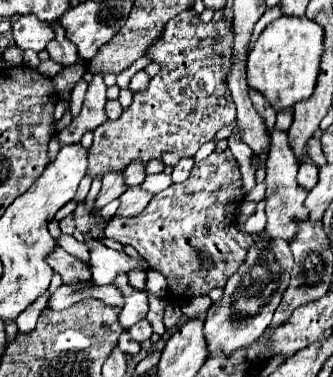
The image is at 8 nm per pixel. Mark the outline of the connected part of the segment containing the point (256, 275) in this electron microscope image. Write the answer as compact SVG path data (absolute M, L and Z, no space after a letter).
M257 237L255 245L249 249L249 255L245 263L239 267L239 271L227 281L223 297L211 305L205 317L203 335L207 341L207 351L221 351L223 355L231 357L239 349L247 349L253 345L267 325L271 323L271 317L281 301L283 291L289 283L289 273L293 267L293 255L289 249L289 243L283 239L265 239Z

